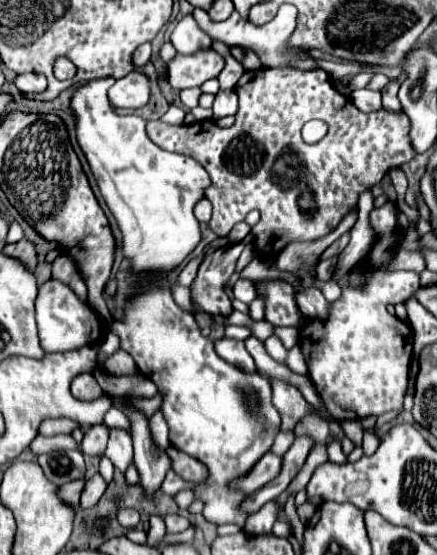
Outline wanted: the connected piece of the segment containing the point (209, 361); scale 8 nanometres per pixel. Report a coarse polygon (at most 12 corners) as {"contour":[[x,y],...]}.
{"contour":[[171,289],[110,329],[165,393],[173,447],[209,467],[205,519],[237,523],[279,433],[269,379],[215,353]]}

